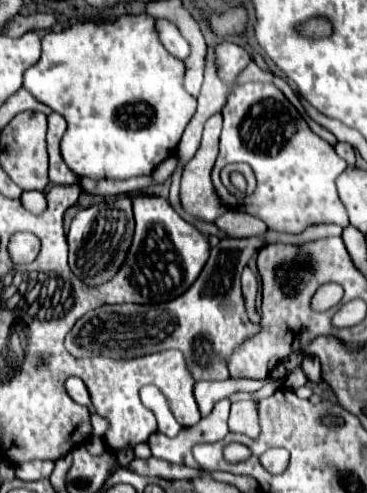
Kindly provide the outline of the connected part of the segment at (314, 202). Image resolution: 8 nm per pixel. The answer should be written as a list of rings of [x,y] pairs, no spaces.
[[[274,84],[236,86],[232,90],[232,94],[228,96],[228,102],[226,102],[222,114],[224,114],[224,128],[222,128],[222,136],[220,136],[220,154],[212,168],[212,184],[216,188],[216,194],[220,196],[220,200],[224,200],[224,204],[228,208],[236,208],[242,204],[240,204],[240,198],[232,196],[222,186],[220,170],[232,162],[246,162],[252,166],[256,180],[258,180],[258,188],[250,196],[248,212],[256,214],[256,218],[264,220],[268,230],[300,234],[308,226],[314,226],[314,224],[338,224],[342,228],[348,226],[348,214],[336,192],[336,178],[344,172],[344,168],[348,164],[334,152],[334,146],[330,146],[318,134],[312,134],[312,130],[308,130],[308,124],[304,122],[304,118],[298,114],[298,110],[288,102],[288,98]]]

